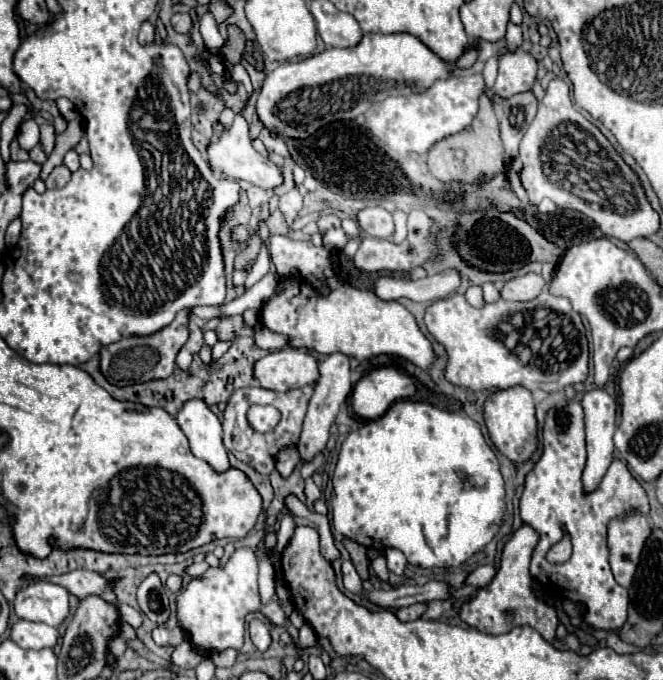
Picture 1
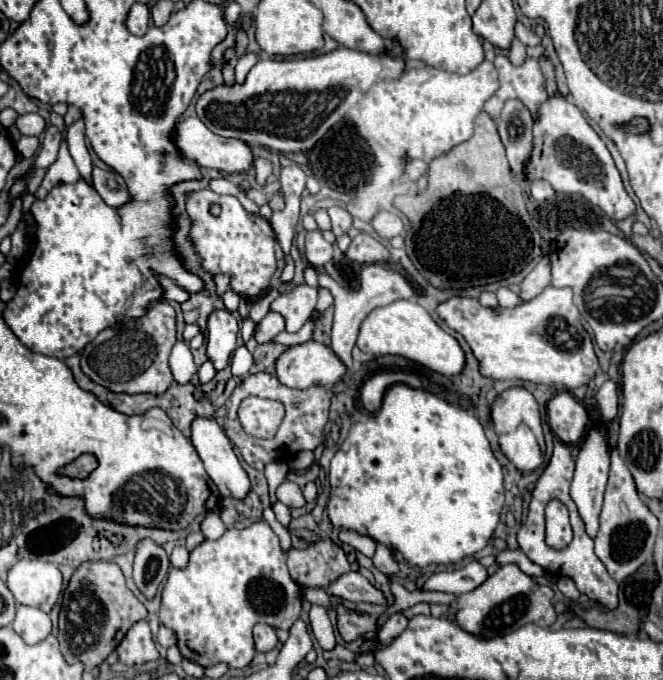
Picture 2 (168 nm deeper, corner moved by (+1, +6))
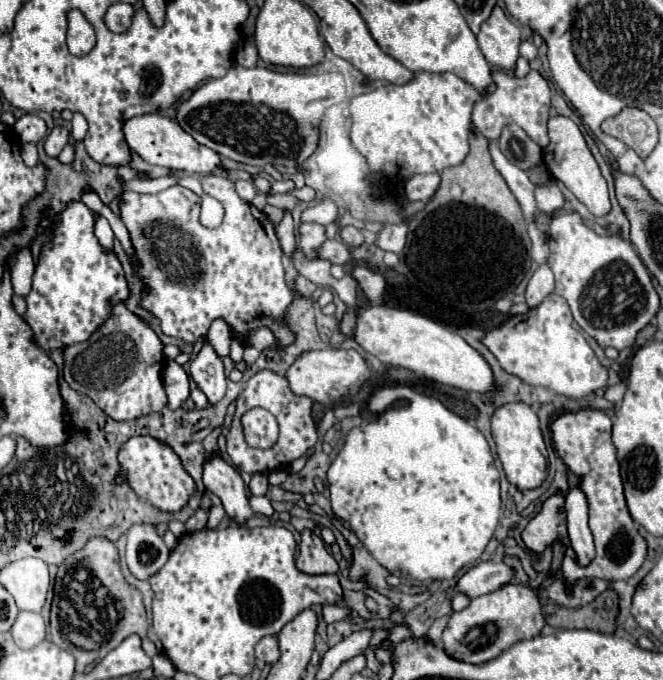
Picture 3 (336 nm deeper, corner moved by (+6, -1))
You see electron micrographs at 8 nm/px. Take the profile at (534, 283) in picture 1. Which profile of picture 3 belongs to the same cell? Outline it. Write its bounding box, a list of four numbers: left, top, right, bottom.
[525,264,555,308]

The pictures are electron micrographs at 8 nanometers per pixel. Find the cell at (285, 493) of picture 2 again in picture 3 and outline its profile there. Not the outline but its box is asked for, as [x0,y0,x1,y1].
[249,474,269,496]

